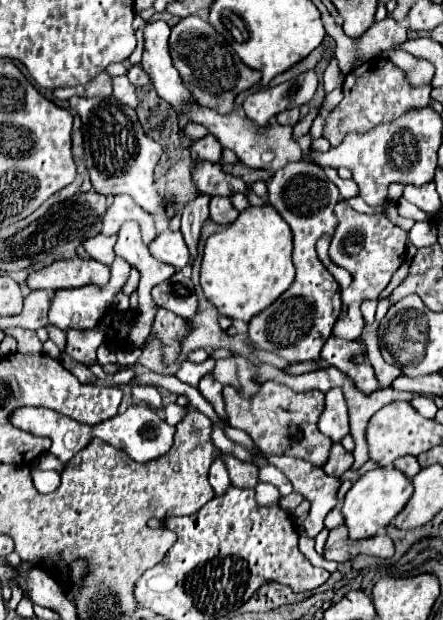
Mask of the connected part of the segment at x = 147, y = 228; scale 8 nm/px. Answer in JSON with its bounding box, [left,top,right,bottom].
[101,196,157,244]

